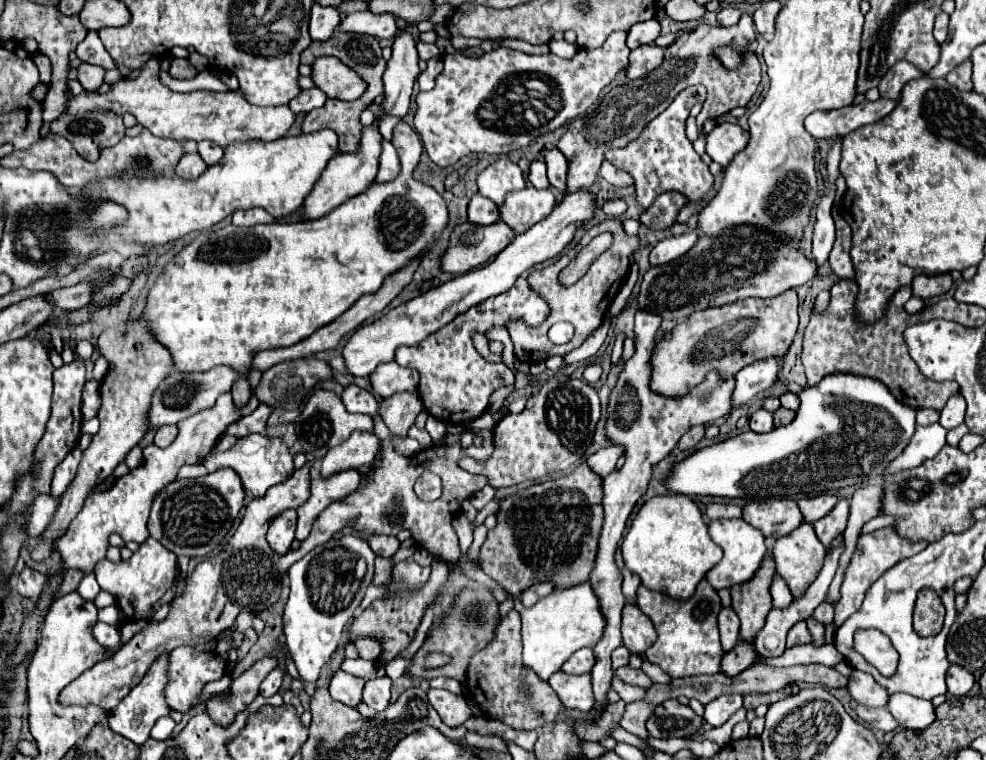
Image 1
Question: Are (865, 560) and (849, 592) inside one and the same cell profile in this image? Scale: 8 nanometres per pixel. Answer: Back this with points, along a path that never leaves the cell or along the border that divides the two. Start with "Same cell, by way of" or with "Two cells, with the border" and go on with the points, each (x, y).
Same cell, by way of (851, 572)

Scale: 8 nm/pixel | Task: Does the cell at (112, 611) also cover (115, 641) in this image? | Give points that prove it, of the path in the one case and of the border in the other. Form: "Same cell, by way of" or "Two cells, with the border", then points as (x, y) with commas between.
Two cells, with the border (98, 622), (120, 627)

